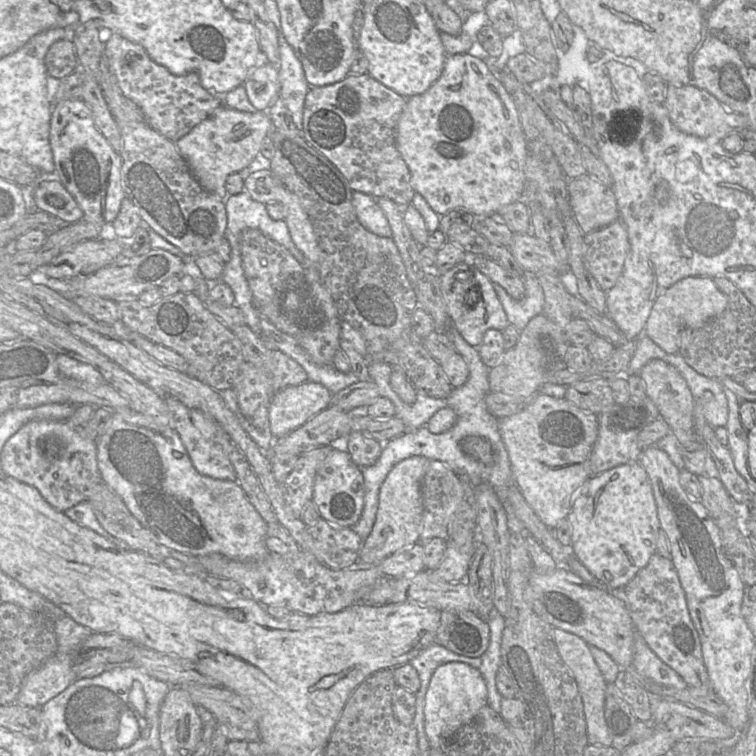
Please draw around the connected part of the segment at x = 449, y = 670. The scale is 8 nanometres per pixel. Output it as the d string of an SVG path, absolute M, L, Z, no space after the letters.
M449 662L434 671L425 694L424 729L430 748L448 741L488 704L487 687L479 669L463 662Z

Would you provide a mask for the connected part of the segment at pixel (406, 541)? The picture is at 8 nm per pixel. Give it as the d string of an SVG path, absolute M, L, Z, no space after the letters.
M411 456L390 470L380 487L376 519L371 533L362 542L358 563L379 564L384 558L419 541L423 515L421 480L429 461L424 456Z

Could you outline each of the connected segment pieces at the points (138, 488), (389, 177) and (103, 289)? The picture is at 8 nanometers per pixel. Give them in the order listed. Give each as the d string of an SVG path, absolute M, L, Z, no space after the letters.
M131 407L112 411L110 424L97 441L97 464L102 482L110 487L125 503L131 514L152 535L157 544L193 557L201 557L211 553L220 553L230 559L239 561L258 560L264 558L268 550L265 546L267 524L247 499L237 481L213 479L201 475L191 463L179 434L170 426L156 423L152 418L134 411Z
M368 73L349 74L337 83L310 87L302 132L308 144L342 173L352 191L386 197L405 207L415 194L409 169L396 147L397 124L405 105L406 98Z
M151 249L147 253L145 253L143 255L139 255L139 256L130 257L130 256L125 256L123 254L120 254L111 264L97 270L94 273L91 273L91 274L88 274L88 275L78 275L78 276L75 276L75 277L69 279L69 280L61 280L61 281L65 281L65 283L60 283L60 291L62 291L64 294L67 294L71 299L73 299L76 296L99 296L99 297L102 297L102 298L113 299L116 302L124 301L124 300L132 300L132 299L137 300L138 296L142 292L144 292L145 290L148 290L152 287L160 287L161 284L164 281L166 281L167 279L169 279L170 277L184 275L184 274L187 274L186 264L181 257L176 256L176 255L166 251L166 250L163 250L163 249Z

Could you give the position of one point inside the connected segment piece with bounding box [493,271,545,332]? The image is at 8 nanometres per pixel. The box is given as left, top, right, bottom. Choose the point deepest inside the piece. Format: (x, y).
(519, 313)

